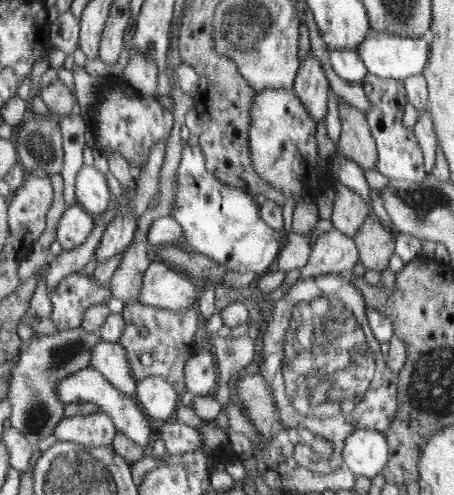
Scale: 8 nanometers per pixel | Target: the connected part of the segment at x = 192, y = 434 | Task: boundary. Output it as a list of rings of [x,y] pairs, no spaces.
[[[164,422],[158,426],[157,439],[162,439],[168,455],[195,452],[200,446],[199,433],[194,427],[177,422]]]

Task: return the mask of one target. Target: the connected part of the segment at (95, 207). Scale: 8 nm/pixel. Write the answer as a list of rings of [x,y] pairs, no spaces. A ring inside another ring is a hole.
[[[84,166],[76,173],[75,178],[76,203],[91,212],[105,212],[110,206],[110,188],[106,190],[104,174],[92,166]]]

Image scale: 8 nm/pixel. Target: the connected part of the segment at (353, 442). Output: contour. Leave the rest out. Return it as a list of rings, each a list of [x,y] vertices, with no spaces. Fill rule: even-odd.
[[[376,430],[353,431],[344,442],[344,466],[356,477],[372,479],[382,472],[382,468],[386,469],[390,458],[389,446],[387,438]]]

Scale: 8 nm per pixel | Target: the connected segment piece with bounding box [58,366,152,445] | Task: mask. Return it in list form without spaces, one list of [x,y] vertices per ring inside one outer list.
[[[88,366],[70,373],[58,383],[58,395],[65,405],[72,404],[72,402],[85,403],[92,401],[92,403],[96,403],[100,410],[111,415],[112,423],[135,444],[148,444],[150,442],[152,430],[150,430],[148,418],[142,414],[142,407],[138,408],[130,394],[124,394],[105,375],[100,374],[100,371]]]

